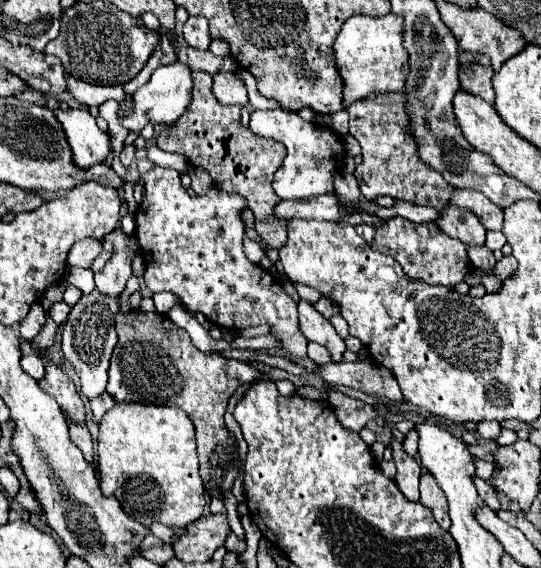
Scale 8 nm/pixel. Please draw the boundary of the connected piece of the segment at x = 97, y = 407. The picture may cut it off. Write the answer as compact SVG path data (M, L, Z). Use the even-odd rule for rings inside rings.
M104 392L102 396L98 396L98 400L92 400L90 402L90 408L92 408L92 422L98 424L102 420L102 416L114 406L116 402L112 400L112 396L108 392Z

